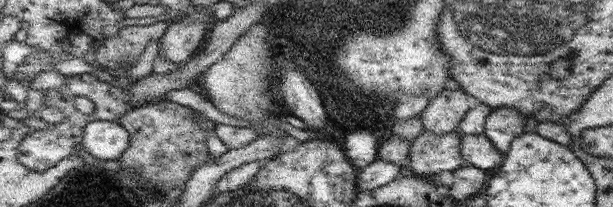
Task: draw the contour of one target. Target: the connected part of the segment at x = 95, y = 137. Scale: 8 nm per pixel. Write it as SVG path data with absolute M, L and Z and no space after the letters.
M91 122L85 130L83 148L99 160L119 164L131 148L131 132L121 122Z

